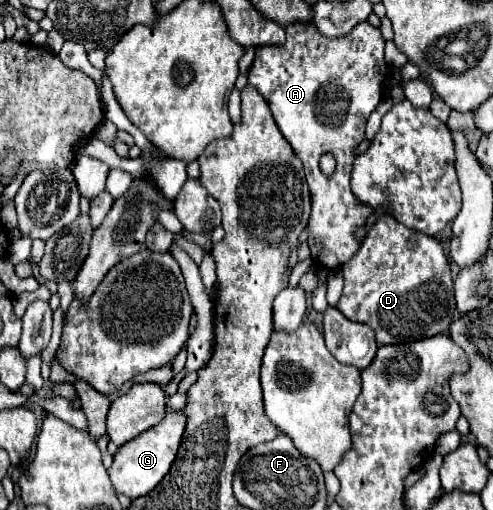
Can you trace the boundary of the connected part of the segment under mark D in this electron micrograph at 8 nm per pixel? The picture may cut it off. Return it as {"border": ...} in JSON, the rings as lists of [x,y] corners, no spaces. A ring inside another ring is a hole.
{"border":[[[379,216],[377,222],[369,228],[357,254],[341,266],[341,272],[345,278],[345,286],[337,308],[349,320],[369,324],[375,332],[377,344],[403,344],[449,330],[449,324],[455,316],[453,278],[445,252],[433,236],[415,232],[397,222],[393,216]]]}

